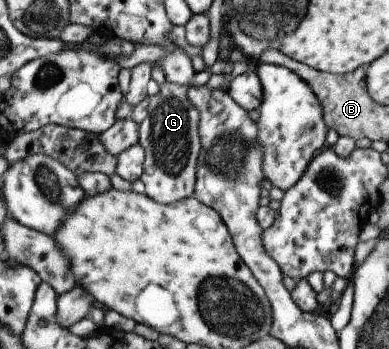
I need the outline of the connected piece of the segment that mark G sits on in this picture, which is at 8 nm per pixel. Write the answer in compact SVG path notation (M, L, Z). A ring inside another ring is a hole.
M166 79L158 85L157 93L149 97L147 116L138 123L138 144L144 149L139 178L149 199L158 204L172 204L192 195L200 141L198 113L187 99L186 86L172 84Z

